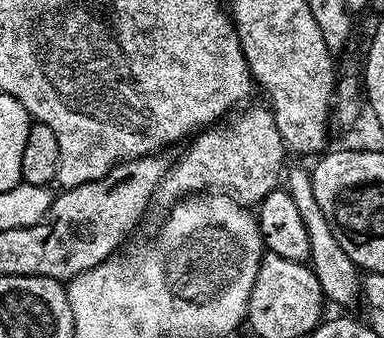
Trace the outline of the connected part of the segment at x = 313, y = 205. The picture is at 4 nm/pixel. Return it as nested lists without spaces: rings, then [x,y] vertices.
[[[308,166],[288,168],[283,179],[284,190],[288,191],[291,201],[299,208],[299,217],[303,217],[303,225],[307,225],[307,241],[309,242],[308,266],[312,267],[315,277],[321,286],[321,293],[330,304],[338,303],[341,307],[349,307],[362,298],[363,275],[357,266],[343,253],[343,245],[335,241],[335,233],[331,233],[331,225],[327,225],[327,217],[323,217],[323,209],[319,209],[319,201],[315,201],[313,177]]]

